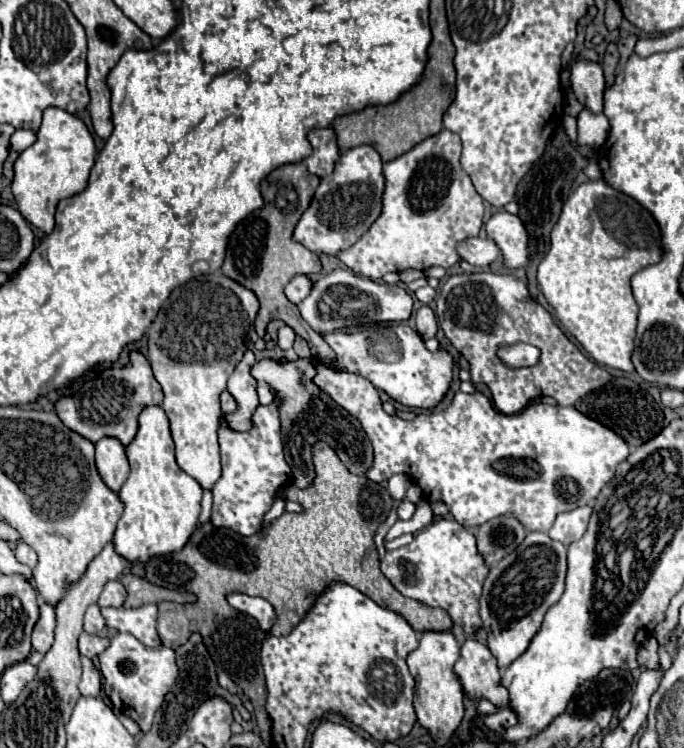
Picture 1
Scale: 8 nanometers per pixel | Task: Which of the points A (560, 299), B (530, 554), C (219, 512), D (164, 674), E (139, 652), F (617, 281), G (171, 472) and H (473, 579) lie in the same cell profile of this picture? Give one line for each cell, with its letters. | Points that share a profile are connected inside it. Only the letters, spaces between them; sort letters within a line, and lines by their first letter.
A F
B
C
D E
G
H

